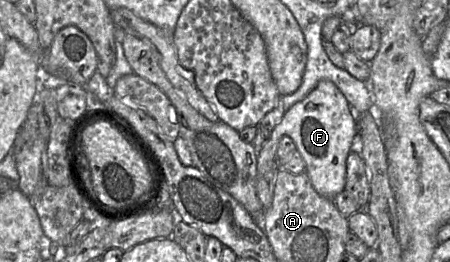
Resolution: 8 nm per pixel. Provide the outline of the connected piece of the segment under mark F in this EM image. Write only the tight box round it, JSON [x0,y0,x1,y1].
[257,79,359,200]

